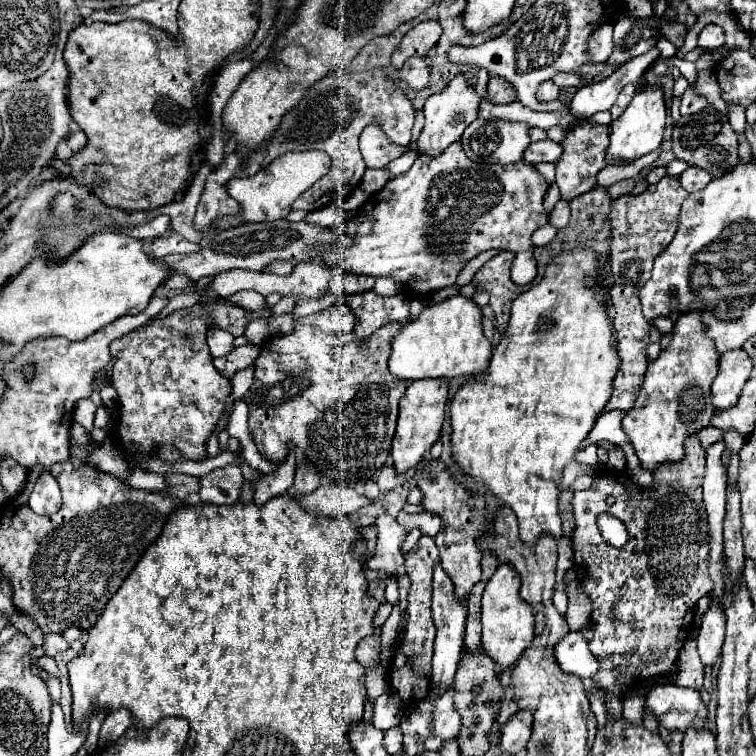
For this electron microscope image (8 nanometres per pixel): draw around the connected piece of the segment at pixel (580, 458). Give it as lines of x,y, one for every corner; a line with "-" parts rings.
588,445
588,447
584,447
584,449
580,449
575,454
575,460
579,463
585,463
590,466
595,466
598,464
598,456
597,456
597,446
596,445

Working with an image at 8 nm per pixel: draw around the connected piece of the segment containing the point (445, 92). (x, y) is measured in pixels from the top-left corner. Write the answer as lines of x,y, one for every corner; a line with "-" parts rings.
456,77
452,79
440,93
430,95
424,103
424,129
418,137
418,155
424,157
438,157
440,153
444,153
444,149
448,149
454,141
458,141
462,137
462,131
476,119
476,109
480,105
484,97
466,85
464,77

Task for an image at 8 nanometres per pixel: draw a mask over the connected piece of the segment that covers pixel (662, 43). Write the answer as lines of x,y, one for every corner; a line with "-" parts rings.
658,30
655,31
655,33
658,39
656,47
660,50
661,56
663,57
675,56
677,53
677,48
665,37
660,36

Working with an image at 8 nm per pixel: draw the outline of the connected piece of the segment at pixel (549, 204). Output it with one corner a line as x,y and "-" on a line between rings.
552,183
552,185
550,185
550,189
546,191
546,197
544,197
544,209
550,213
558,201
560,201
560,191
558,191
558,189
556,189
556,185

